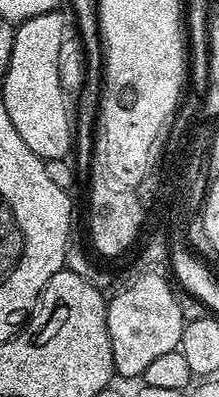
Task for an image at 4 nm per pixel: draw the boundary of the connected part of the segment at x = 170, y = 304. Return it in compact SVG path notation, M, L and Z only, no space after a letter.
M163 273L140 274L136 283L110 296L107 305L109 345L113 345L113 365L120 380L138 380L156 357L179 350L185 314L175 296L176 288L171 288L166 277L159 274Z

